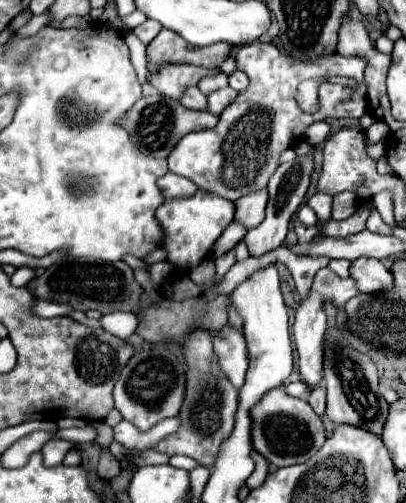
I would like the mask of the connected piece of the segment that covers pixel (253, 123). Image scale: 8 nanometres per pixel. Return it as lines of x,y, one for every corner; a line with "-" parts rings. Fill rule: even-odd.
251,42
239,48
235,60
237,70
247,74
249,86
225,106
215,128
187,134
167,158
169,172
193,180
205,192
209,190
211,194
235,202
245,194
263,190
277,170
283,150
287,150
289,144
295,146
313,122
325,118
361,118
367,114
367,88
363,80
367,62
361,56
329,54
317,60
299,60
281,52
273,42
-
323,76
349,76
359,82
359,88
357,92
343,86
319,88
321,110
317,114
301,112
295,102
299,82

